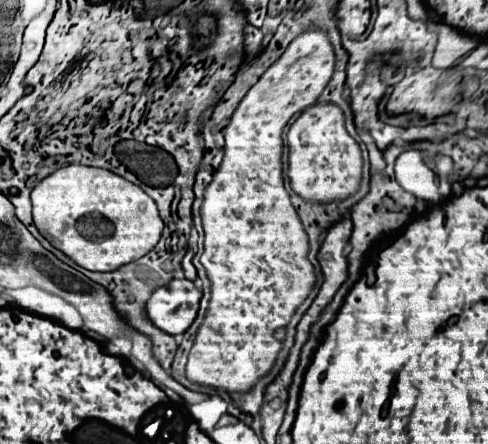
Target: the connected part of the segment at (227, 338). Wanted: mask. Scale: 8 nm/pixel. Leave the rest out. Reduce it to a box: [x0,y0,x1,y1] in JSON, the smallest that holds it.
[186,32,334,394]

